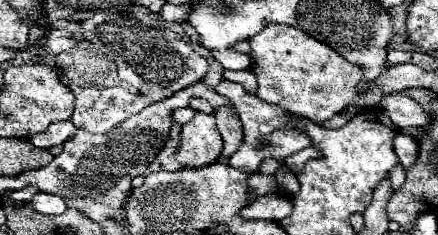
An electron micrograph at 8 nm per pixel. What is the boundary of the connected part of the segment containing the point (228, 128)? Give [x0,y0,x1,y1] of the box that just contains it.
[214,107,242,157]

